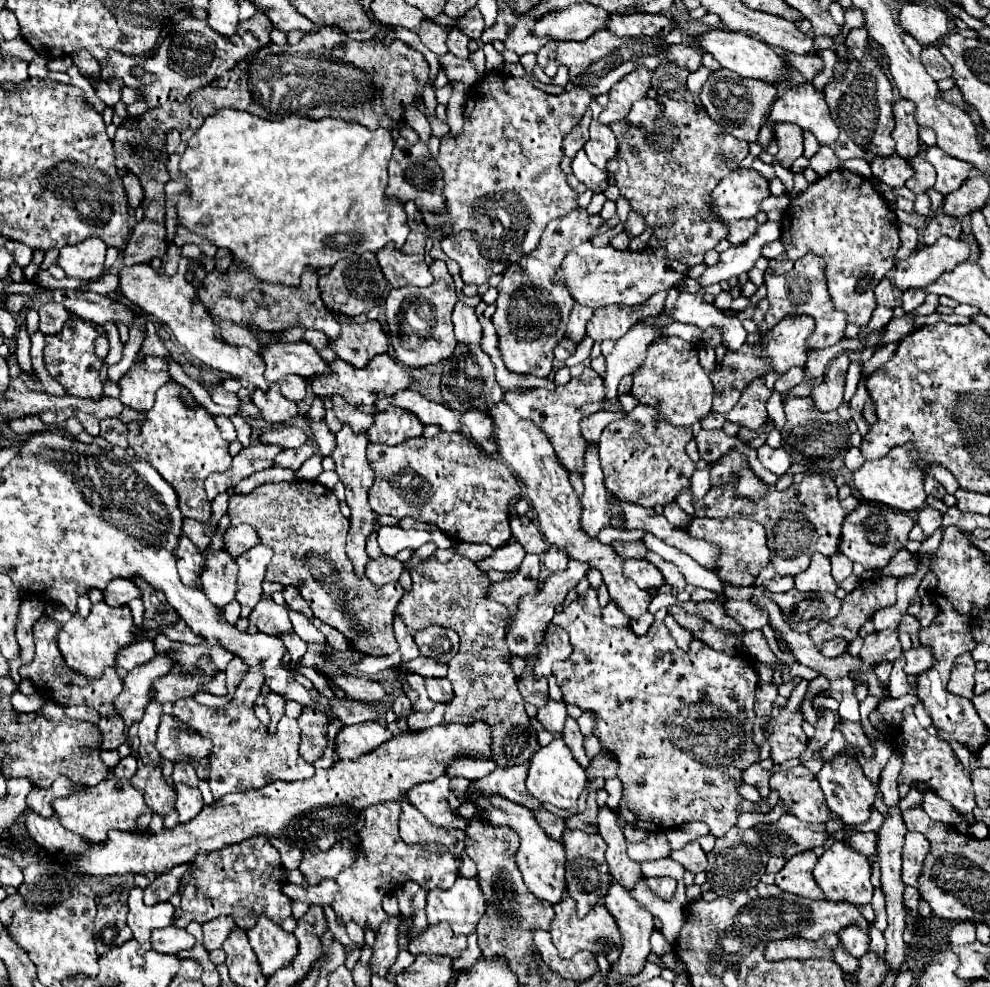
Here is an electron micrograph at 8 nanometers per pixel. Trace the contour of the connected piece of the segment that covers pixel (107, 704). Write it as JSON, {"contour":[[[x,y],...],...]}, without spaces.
{"contour":[[[40,617],[34,625],[34,643],[36,643],[36,653],[34,659],[26,665],[20,667],[20,677],[32,681],[32,685],[38,689],[38,693],[44,699],[54,701],[56,705],[68,707],[68,705],[92,705],[100,711],[102,719],[100,719],[100,735],[102,735],[102,749],[118,749],[122,743],[126,743],[126,727],[124,721],[120,719],[120,715],[116,715],[116,707],[114,707],[114,699],[116,695],[120,695],[120,691],[124,689],[124,681],[118,677],[116,669],[108,667],[106,673],[102,675],[102,679],[98,681],[88,681],[84,675],[74,673],[72,669],[68,669],[68,665],[64,663],[58,645],[54,643],[54,631],[60,631],[60,623],[56,623],[50,617]]]}

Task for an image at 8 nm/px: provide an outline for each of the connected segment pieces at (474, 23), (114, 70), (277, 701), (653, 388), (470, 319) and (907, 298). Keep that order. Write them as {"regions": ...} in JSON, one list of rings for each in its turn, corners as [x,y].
{"regions":[[[[472,7],[470,11],[466,11],[466,15],[456,23],[456,27],[460,27],[470,39],[480,39],[482,33],[486,31],[486,23],[478,7]]],[[[110,53],[108,63],[102,67],[102,79],[112,79],[118,77],[130,87],[138,87],[140,81],[132,75],[132,69],[136,69],[138,59],[136,57],[122,57],[120,53]]],[[[270,693],[270,695],[266,697],[266,703],[264,703],[264,705],[268,707],[270,717],[272,717],[272,723],[268,725],[268,729],[270,729],[270,731],[276,731],[278,721],[284,717],[284,705],[286,705],[286,699],[284,699],[282,695],[278,695],[278,693]]],[[[664,337],[662,341],[648,347],[644,363],[634,373],[632,393],[640,399],[640,403],[662,411],[668,423],[690,427],[710,413],[714,387],[708,373],[698,363],[696,345],[684,343],[680,337]]],[[[456,303],[454,313],[452,313],[452,323],[454,323],[454,333],[456,333],[458,343],[480,343],[482,341],[482,327],[478,323],[474,307]]],[[[916,287],[906,289],[906,291],[902,293],[902,307],[904,307],[904,311],[906,311],[906,313],[912,313],[916,307],[922,305],[924,297],[926,297],[924,289],[916,289]]]]}

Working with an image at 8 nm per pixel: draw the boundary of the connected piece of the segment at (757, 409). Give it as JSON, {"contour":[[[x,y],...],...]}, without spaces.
{"contour":[[[764,377],[754,379],[744,389],[744,395],[736,403],[736,407],[726,413],[726,419],[742,425],[746,429],[758,431],[768,421],[766,403],[768,403],[770,395],[772,395],[772,391],[764,385]]]}

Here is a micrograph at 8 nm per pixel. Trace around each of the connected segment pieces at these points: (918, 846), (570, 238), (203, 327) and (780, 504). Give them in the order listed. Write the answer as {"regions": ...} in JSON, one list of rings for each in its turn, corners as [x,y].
{"regions":[[[[908,831],[906,833],[906,843],[904,843],[904,851],[902,851],[902,881],[906,885],[914,885],[916,887],[916,879],[922,871],[922,863],[924,857],[928,855],[930,845],[926,841],[924,835],[920,835],[918,831]]],[[[578,207],[566,217],[548,223],[536,251],[530,251],[524,255],[524,259],[504,271],[504,279],[498,285],[496,313],[492,323],[500,339],[498,349],[510,371],[530,373],[536,377],[548,377],[552,373],[554,349],[558,347],[560,339],[564,339],[566,323],[576,303],[572,301],[568,287],[564,287],[564,283],[556,283],[554,277],[564,255],[578,243],[594,239],[602,223],[604,219],[600,215],[590,215],[586,209]]],[[[182,259],[182,273],[176,273],[174,277],[156,273],[150,265],[132,265],[132,267],[124,267],[118,273],[118,279],[120,279],[120,285],[118,285],[120,293],[130,303],[138,305],[144,313],[170,325],[170,331],[174,333],[176,341],[182,343],[194,359],[198,359],[206,367],[212,367],[212,369],[218,369],[230,375],[238,375],[250,387],[260,387],[264,391],[268,389],[268,383],[264,379],[264,369],[266,369],[264,359],[258,353],[250,351],[248,347],[234,347],[234,345],[228,345],[216,339],[214,337],[216,327],[214,327],[212,317],[206,313],[202,303],[192,303],[196,299],[196,289],[192,287],[190,281],[186,281],[184,259]]],[[[806,475],[802,483],[794,483],[786,491],[776,491],[772,485],[768,497],[760,503],[744,499],[744,515],[764,525],[768,533],[770,563],[778,575],[790,577],[808,569],[812,551],[820,551],[826,557],[838,553],[840,531],[846,517],[838,501],[838,487],[830,475]]]]}

